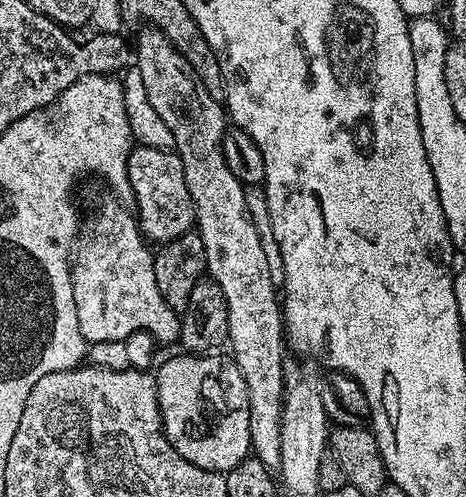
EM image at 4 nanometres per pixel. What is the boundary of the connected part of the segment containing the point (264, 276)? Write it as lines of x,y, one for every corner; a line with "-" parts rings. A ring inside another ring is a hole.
143,28
139,39
134,39
135,65
141,68
142,79
148,93
149,102
165,120
169,131
173,132
175,141
173,150
183,162
185,184
189,188
189,196
195,205
197,232
201,236
201,244
205,244
206,273
211,281
216,282
225,292
225,304
229,312
229,332
227,342
241,376
245,376
245,384
249,395
250,438
254,457
272,470
280,464
280,416
283,413
283,362
285,359
285,323
281,313
281,298
277,286
270,278
269,263
266,260
261,238
250,218
247,207
247,193
243,183
229,172
222,152
223,135
229,129
229,118
225,113
224,103
213,100
205,88
205,84
197,76
197,72
181,56
173,43
157,29

